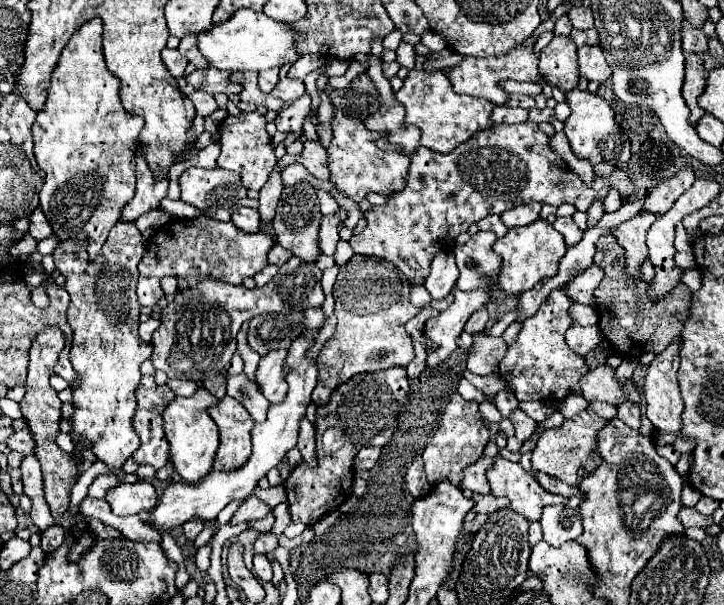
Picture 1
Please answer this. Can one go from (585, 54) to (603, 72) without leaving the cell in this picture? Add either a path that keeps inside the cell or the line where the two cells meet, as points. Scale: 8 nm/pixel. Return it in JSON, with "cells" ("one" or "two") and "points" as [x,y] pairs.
{"cells":"one","points":[[588,69]]}

